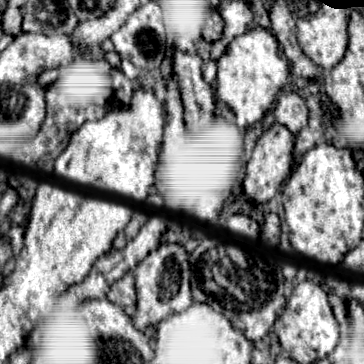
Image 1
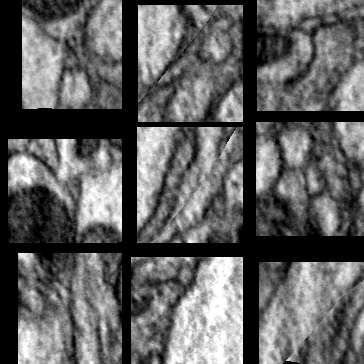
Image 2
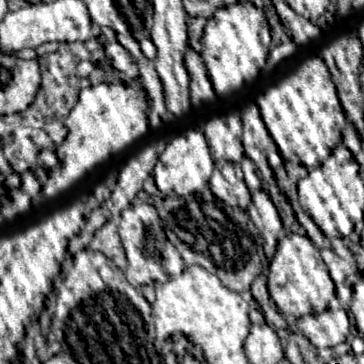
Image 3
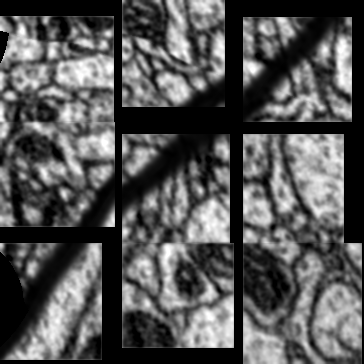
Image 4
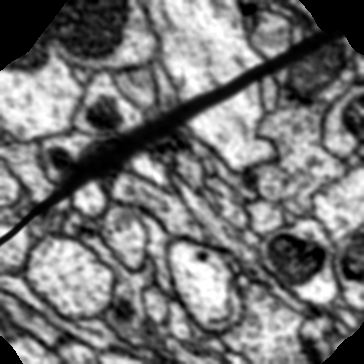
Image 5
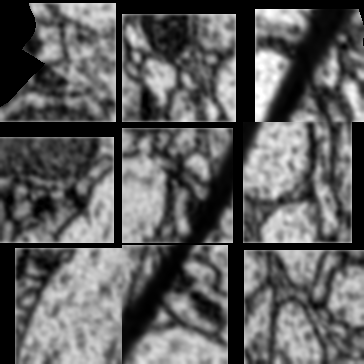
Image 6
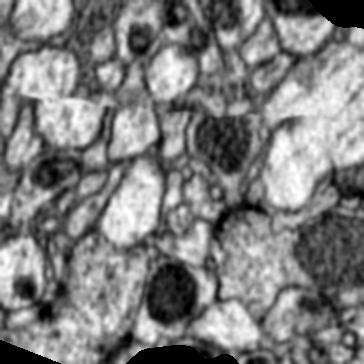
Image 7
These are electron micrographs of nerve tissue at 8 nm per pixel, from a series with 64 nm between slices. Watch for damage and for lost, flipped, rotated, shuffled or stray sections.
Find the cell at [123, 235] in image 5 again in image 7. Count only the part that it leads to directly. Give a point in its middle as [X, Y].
[135, 126]

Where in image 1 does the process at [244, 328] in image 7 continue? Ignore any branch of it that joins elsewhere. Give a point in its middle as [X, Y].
[28, 56]

